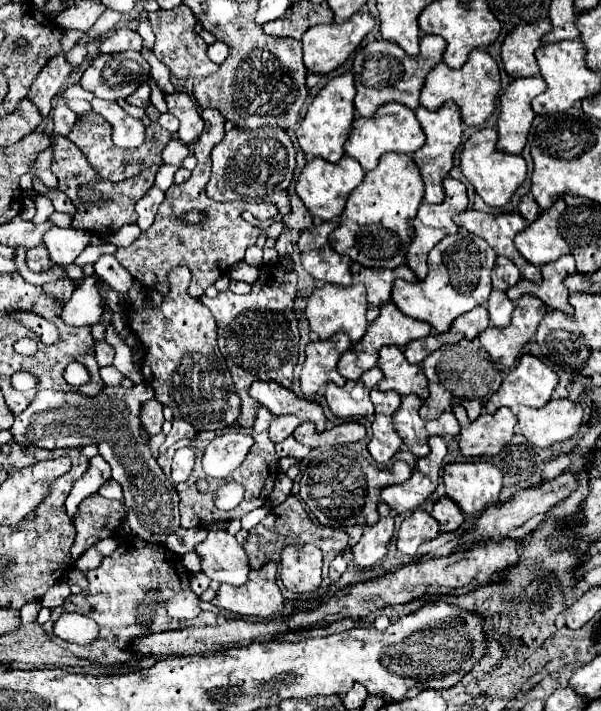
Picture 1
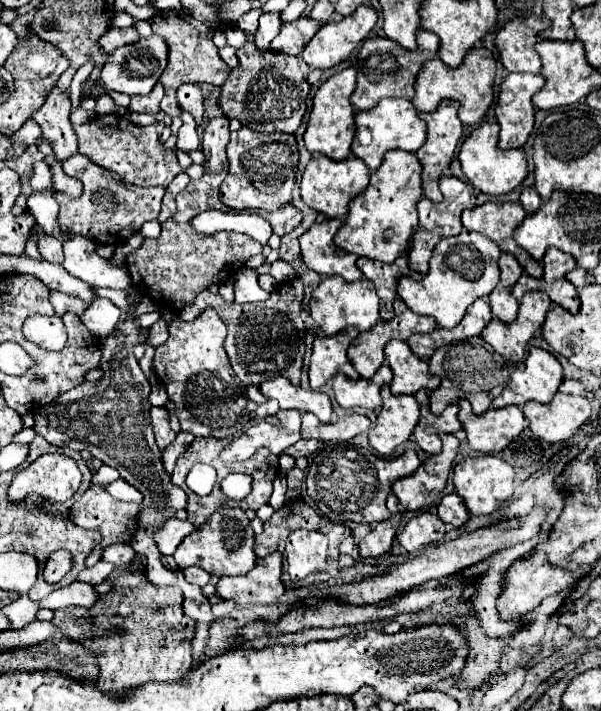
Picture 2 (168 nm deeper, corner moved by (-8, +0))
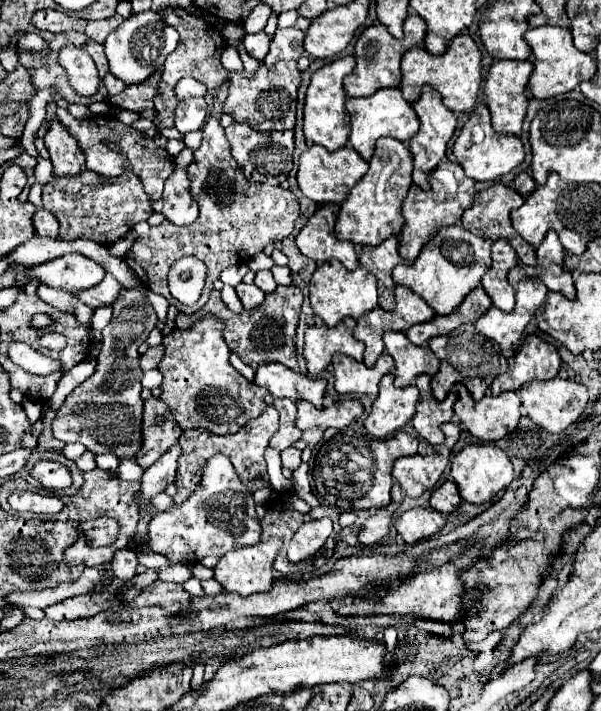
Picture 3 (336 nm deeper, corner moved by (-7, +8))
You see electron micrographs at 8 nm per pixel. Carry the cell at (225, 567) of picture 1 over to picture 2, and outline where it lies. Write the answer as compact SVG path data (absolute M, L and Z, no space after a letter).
M222 507L222 511L212 513L206 523L202 523L198 529L194 529L190 535L182 539L182 543L174 551L174 559L180 565L180 569L198 565L210 575L222 577L222 575L242 575L248 573L256 565L256 553L254 553L254 531L250 527L250 519L246 517L246 511L240 507Z

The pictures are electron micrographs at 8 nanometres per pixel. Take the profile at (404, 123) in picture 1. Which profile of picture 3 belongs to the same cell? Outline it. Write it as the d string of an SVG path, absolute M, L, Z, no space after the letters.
M385 87L379 89L375 95L371 97L363 97L363 99L347 99L347 113L351 117L351 135L349 135L349 143L351 147L363 157L363 159L371 159L373 157L373 149L375 149L375 141L379 137L393 137L399 141L409 141L409 137L413 137L419 129L419 117L415 117L411 103L403 99L401 89L395 87Z

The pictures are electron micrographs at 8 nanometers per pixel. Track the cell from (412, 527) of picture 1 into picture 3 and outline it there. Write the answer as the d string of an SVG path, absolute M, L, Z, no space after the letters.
M423 507L409 509L401 513L399 519L395 521L395 529L403 537L403 541L409 545L417 543L419 539L437 535L443 527L445 527L445 519L437 511L423 509Z

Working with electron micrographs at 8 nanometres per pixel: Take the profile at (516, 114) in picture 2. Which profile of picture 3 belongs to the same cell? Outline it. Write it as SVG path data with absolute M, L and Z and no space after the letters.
M495 61L491 65L487 73L487 81L485 81L485 97L487 97L487 107L491 111L491 121L497 133L521 135L521 125L523 125L527 105L529 105L525 87L531 73L533 73L531 61Z

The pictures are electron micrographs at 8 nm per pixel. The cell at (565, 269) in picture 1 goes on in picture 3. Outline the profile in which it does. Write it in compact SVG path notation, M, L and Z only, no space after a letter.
M549 231L543 239L543 243L537 249L537 265L517 265L509 271L507 279L515 287L523 277L539 277L549 291L563 293L567 299L575 299L575 283L573 275L563 269L565 249L557 237L555 231Z

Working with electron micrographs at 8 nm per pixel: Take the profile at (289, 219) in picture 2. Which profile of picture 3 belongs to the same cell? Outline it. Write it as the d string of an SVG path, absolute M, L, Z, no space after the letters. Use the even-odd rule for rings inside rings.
M209 115L203 127L203 143L195 151L195 161L187 167L191 177L191 193L199 205L199 217L191 225L177 227L171 221L163 221L159 227L151 227L145 237L135 239L129 249L125 263L143 283L163 295L169 303L179 303L169 293L167 273L171 265L187 255L195 255L207 265L207 283L205 289L213 289L213 281L219 279L219 273L235 263L245 263L255 253L263 251L269 241L281 241L291 231L299 219L299 201L287 187L271 187L249 183L237 161L231 157L229 141L225 137L219 119ZM227 189L227 191L215 191Z

